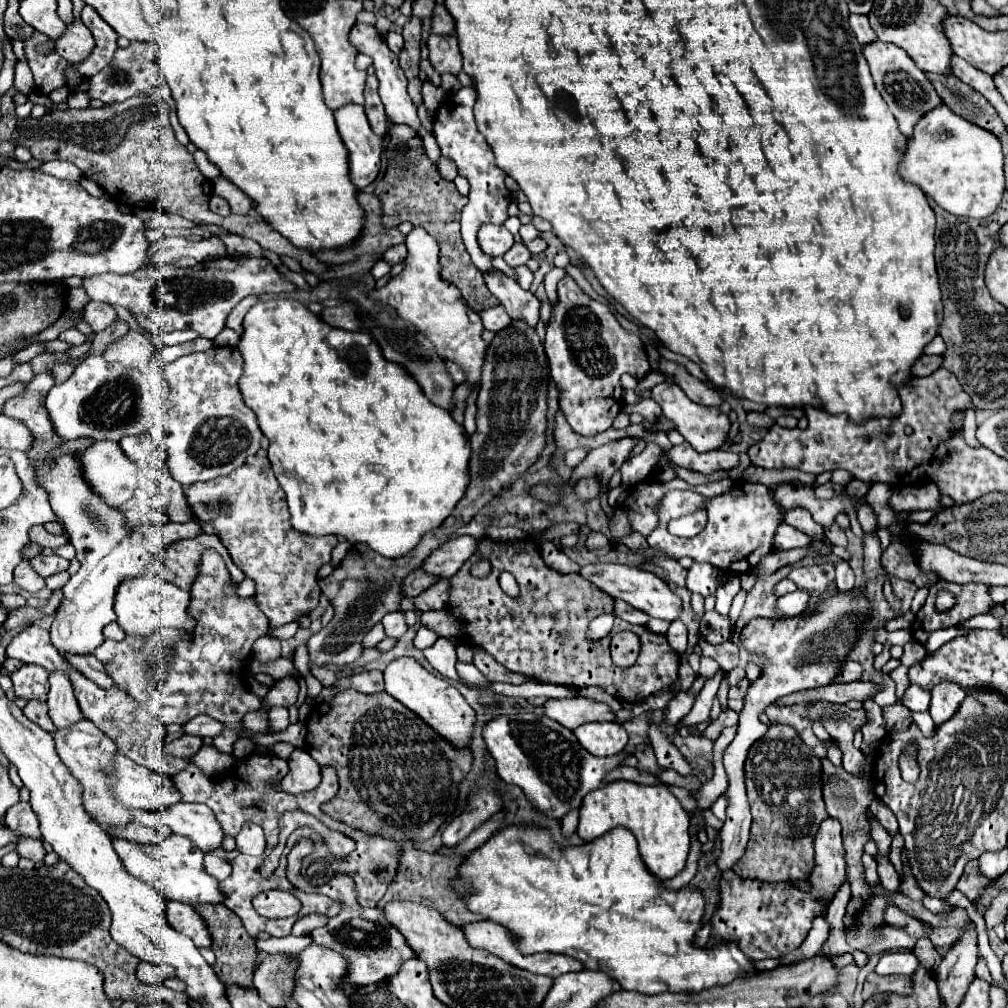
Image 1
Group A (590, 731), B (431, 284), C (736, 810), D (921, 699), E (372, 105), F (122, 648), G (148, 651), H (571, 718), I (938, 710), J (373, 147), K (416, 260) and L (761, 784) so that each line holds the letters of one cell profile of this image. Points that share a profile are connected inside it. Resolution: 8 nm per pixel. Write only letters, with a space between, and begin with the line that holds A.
A
B K
C
D
E
F G
H
I
J
L

